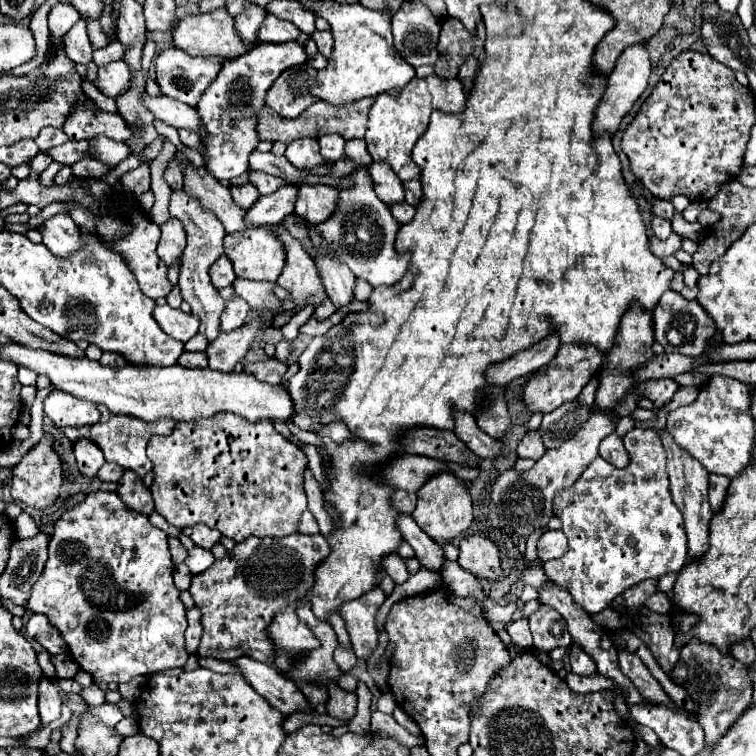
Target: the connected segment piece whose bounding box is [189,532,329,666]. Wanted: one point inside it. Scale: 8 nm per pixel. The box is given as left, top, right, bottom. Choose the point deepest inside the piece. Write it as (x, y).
(238, 595)

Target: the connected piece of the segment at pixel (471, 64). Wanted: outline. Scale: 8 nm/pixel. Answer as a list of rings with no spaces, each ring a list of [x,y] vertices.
[[[469,58],[469,60],[461,66],[461,70],[459,70],[459,80],[465,84],[465,90],[471,88],[473,76],[475,76],[477,68],[479,68],[479,60],[477,60],[477,58]]]

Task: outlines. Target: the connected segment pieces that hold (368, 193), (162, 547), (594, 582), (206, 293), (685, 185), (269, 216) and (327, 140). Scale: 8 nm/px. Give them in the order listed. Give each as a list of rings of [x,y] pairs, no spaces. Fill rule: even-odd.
[[[367,167],[355,170],[351,175],[354,184],[352,188],[339,190],[339,198],[337,200],[337,216],[333,216],[333,220],[327,220],[325,224],[319,224],[323,236],[335,244],[335,252],[337,258],[345,260],[345,264],[349,264],[351,272],[357,278],[367,280],[373,286],[381,286],[381,284],[395,284],[397,280],[403,278],[403,274],[409,268],[409,252],[407,254],[399,254],[395,250],[395,234],[399,230],[399,222],[391,216],[389,208],[377,200],[375,192],[373,192],[373,184],[371,177],[367,172]],[[363,214],[363,216],[361,216]],[[365,216],[371,216],[373,222],[369,224],[369,238],[373,236],[375,242],[379,244],[359,244],[359,234],[357,230],[361,228],[361,222]]]
[[[93,492],[91,496],[87,496],[81,504],[77,504],[73,510],[65,512],[53,528],[53,536],[49,542],[49,560],[45,564],[43,574],[39,576],[39,580],[33,584],[31,588],[31,596],[25,604],[25,612],[29,614],[43,614],[49,618],[49,622],[61,632],[73,660],[81,666],[81,670],[89,672],[93,676],[95,684],[123,684],[129,682],[135,676],[151,676],[155,672],[163,672],[169,668],[183,668],[189,654],[185,650],[185,638],[183,632],[187,628],[187,618],[185,618],[185,606],[179,600],[179,590],[173,584],[173,560],[171,560],[171,552],[169,552],[169,544],[167,544],[167,534],[155,526],[151,526],[147,516],[141,516],[139,512],[133,512],[129,506],[123,504],[123,500],[115,494],[115,492]]]
[[[633,428],[633,430],[623,438],[623,442],[625,442],[625,448],[627,448],[627,452],[629,452],[629,456],[631,456],[631,462],[629,462],[627,468],[623,468],[623,470],[613,468],[609,462],[605,462],[601,456],[597,456],[597,458],[589,464],[589,468],[577,478],[577,482],[573,484],[573,488],[561,492],[561,496],[557,496],[557,500],[555,500],[555,504],[553,504],[553,506],[555,506],[555,516],[563,522],[563,528],[561,528],[561,530],[565,532],[565,536],[567,536],[567,540],[569,540],[569,550],[567,550],[565,556],[545,562],[545,564],[543,564],[543,570],[545,570],[545,574],[549,576],[549,580],[553,580],[553,582],[557,582],[559,586],[563,586],[565,590],[569,590],[569,594],[573,596],[573,600],[575,600],[585,612],[589,612],[589,614],[597,614],[597,612],[609,608],[611,602],[613,602],[619,594],[623,594],[627,588],[631,588],[631,586],[635,586],[635,584],[639,584],[639,582],[643,582],[643,580],[647,580],[647,578],[657,578],[657,576],[669,574],[669,572],[679,572],[679,570],[685,566],[685,562],[687,562],[687,536],[685,536],[685,530],[683,530],[683,516],[681,516],[679,508],[673,504],[673,500],[671,500],[669,478],[667,478],[667,472],[665,472],[665,448],[661,446],[661,438],[659,438],[657,430],[651,430],[651,428],[647,428],[647,430]]]
[[[173,190],[169,200],[169,214],[171,218],[177,218],[187,234],[187,248],[181,258],[181,272],[179,272],[179,290],[183,300],[191,306],[191,314],[197,314],[201,320],[199,332],[207,336],[207,340],[215,340],[219,336],[219,316],[225,310],[225,300],[219,296],[219,292],[213,288],[209,280],[209,268],[211,264],[223,256],[223,236],[225,228],[221,220],[207,208],[199,204],[197,198],[189,196],[185,190]]]
[[[685,50],[643,102],[623,134],[621,148],[631,162],[631,172],[655,198],[671,200],[683,194],[709,202],[721,184],[741,174],[753,124],[755,96],[735,80],[735,72],[705,52]]]
[[[281,186],[277,192],[261,196],[253,208],[249,208],[247,218],[253,226],[263,224],[279,224],[283,218],[291,216],[295,212],[299,186]]]
[[[321,136],[319,144],[321,144],[321,154],[325,156],[327,162],[337,162],[339,158],[343,158],[345,140],[341,140],[341,136]]]

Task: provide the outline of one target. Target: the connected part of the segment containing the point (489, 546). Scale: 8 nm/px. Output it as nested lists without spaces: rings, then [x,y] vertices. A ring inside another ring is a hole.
[[[483,536],[463,538],[459,552],[459,566],[475,578],[483,578],[487,582],[497,582],[503,578],[499,548],[491,540]]]

